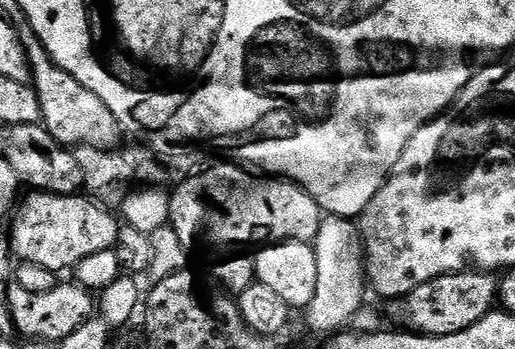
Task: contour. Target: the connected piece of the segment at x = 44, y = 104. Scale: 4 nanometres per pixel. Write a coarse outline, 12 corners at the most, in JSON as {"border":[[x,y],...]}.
{"border":[[30,26],[19,40],[41,123],[64,146],[114,149],[109,106],[56,68]]}

